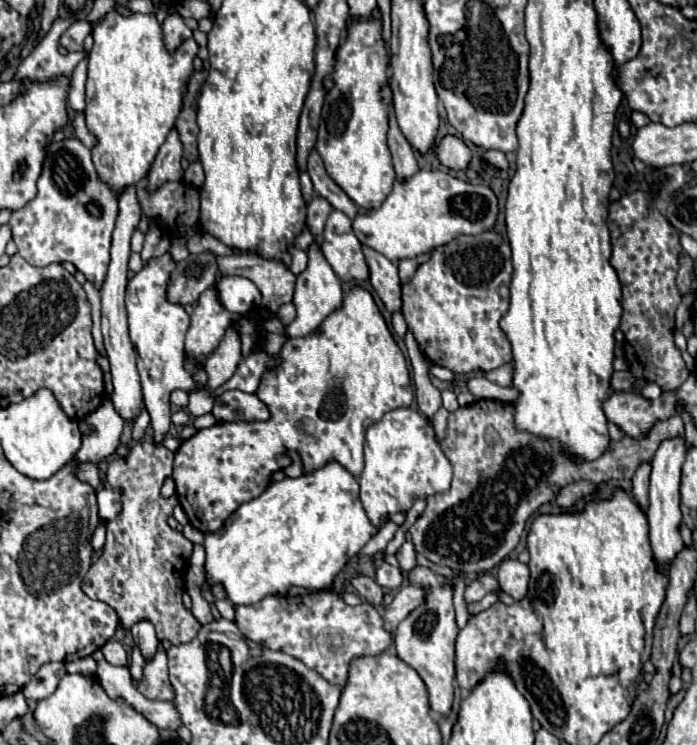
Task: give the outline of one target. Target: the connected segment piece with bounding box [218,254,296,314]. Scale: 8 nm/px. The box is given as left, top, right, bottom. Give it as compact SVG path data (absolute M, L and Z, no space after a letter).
M222 256L218 258L220 276L250 278L262 292L262 312L276 314L286 302L292 302L294 274L282 260L264 260L264 256Z

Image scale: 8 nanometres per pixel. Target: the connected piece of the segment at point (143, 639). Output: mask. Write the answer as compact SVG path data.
M140 620L130 630L132 630L132 636L134 636L134 642L140 644L140 648L142 648L144 658L150 660L150 654L154 654L154 650L158 648L158 638L156 638L152 622L150 620Z

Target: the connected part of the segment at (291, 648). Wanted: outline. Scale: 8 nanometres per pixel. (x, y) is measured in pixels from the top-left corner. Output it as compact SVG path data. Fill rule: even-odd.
M330 588L308 592L304 596L274 594L250 606L234 606L234 610L234 622L246 638L302 660L308 668L316 670L324 680L336 686L346 684L352 658L380 654L392 642L392 634L382 628L382 616L372 604L364 602L360 606L348 606L340 592Z

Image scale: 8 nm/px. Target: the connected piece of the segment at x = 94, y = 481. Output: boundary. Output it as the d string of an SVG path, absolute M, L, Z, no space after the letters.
M90 462L80 464L78 476L80 476L82 480L86 480L88 484L92 484L94 488L100 484L100 478L98 478L98 466L96 466L96 464L90 464Z

